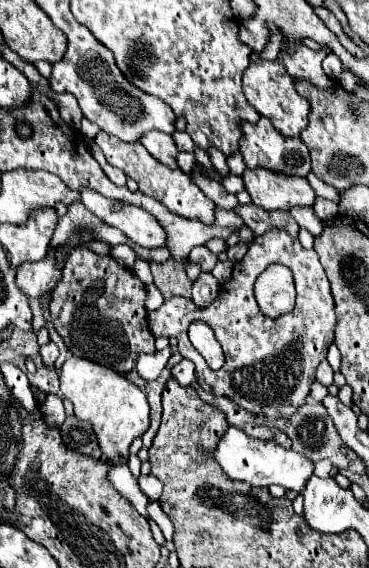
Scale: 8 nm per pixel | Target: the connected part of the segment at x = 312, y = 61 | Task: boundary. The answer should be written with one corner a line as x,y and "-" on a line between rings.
284,43
278,57
294,79
302,77
302,79
310,79
314,85
322,89
334,89
334,83
322,71
322,61
330,53
332,49
328,45
322,45
318,51
314,51
302,43

